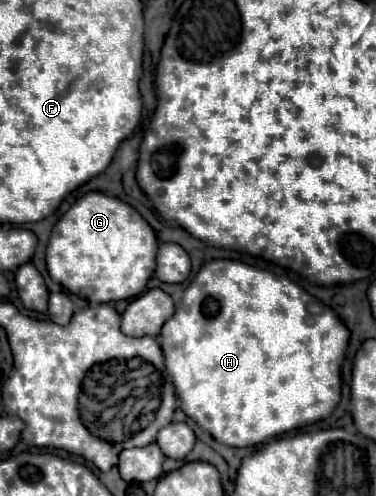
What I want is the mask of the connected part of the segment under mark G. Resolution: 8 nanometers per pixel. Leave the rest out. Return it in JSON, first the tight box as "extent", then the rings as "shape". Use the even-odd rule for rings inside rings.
{"extent":[47,192,157,302],"shape":[[[89,192],[53,226],[47,244],[49,276],[89,302],[117,302],[137,296],[155,270],[157,238],[141,214],[119,198]]]}

